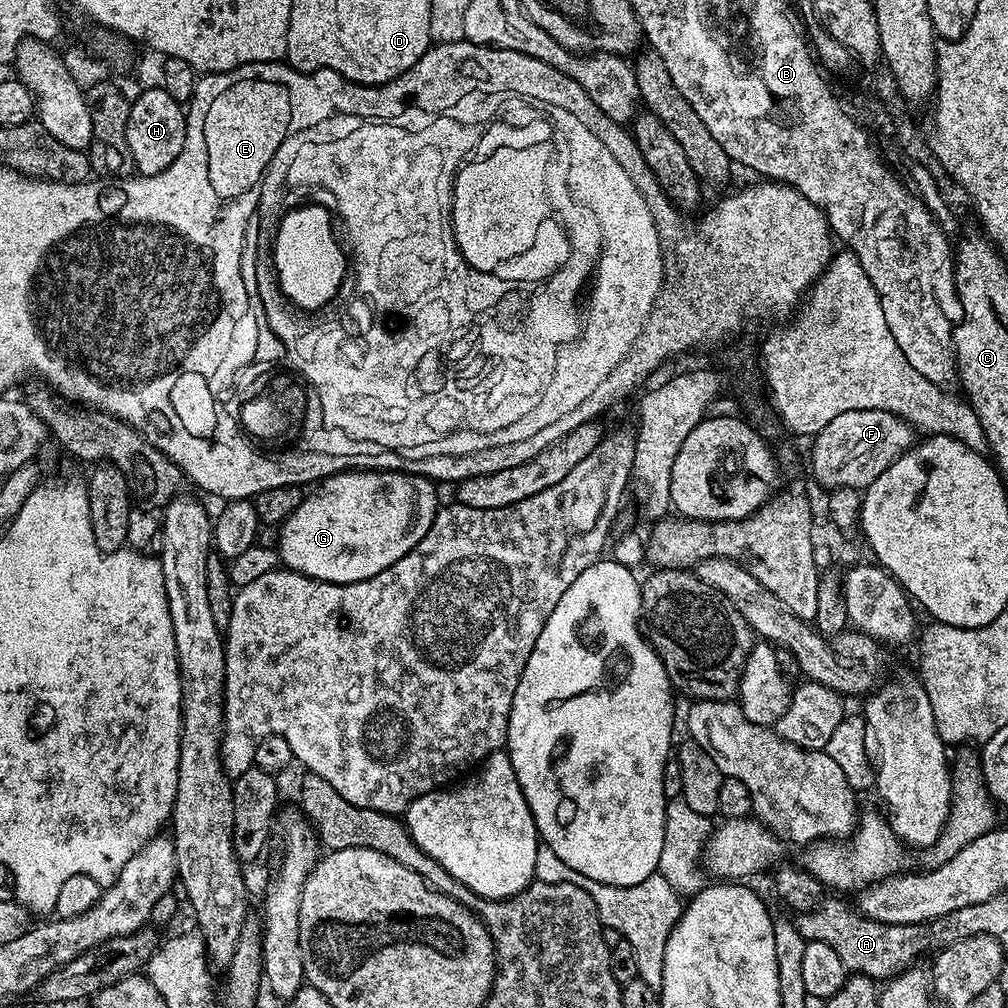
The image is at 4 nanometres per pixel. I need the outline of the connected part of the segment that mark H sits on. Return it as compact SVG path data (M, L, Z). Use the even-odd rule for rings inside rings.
M164 87L143 89L140 95L131 101L131 106L126 136L130 142L130 154L134 154L136 171L142 174L158 174L166 170L174 162L174 158L178 158L178 154L182 154L188 125L185 109Z

